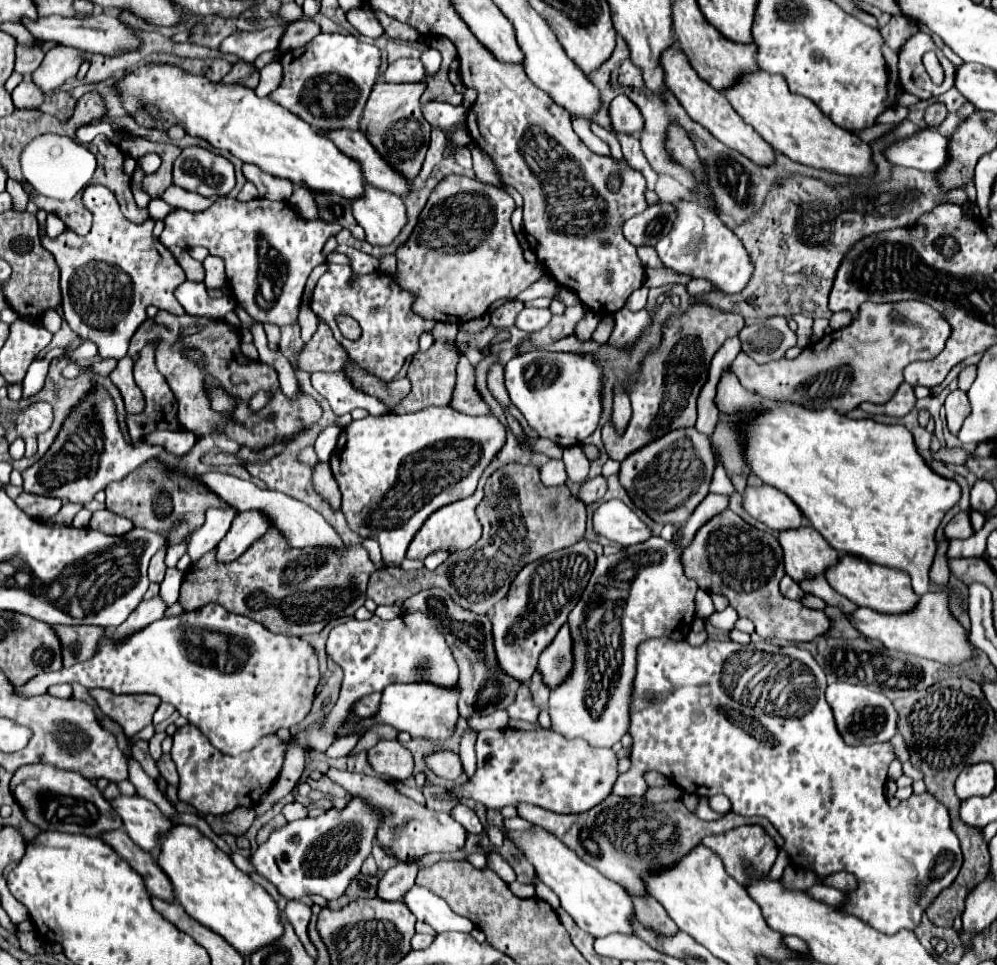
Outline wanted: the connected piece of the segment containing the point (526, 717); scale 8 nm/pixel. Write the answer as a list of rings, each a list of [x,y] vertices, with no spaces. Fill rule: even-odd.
[[[523,681],[521,687],[517,689],[517,695],[515,695],[513,703],[507,707],[507,713],[509,713],[511,719],[523,719],[527,723],[537,725],[537,719],[539,719],[541,709],[535,705],[527,681]]]

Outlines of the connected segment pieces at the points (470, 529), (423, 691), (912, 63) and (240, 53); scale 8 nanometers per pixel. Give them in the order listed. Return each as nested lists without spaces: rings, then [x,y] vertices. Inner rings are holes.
[[[483,487],[477,489],[471,497],[457,501],[457,503],[449,503],[441,509],[437,509],[435,513],[431,513],[427,517],[427,521],[421,525],[421,529],[415,533],[413,541],[409,543],[407,549],[407,559],[415,559],[415,561],[423,561],[429,553],[433,551],[445,551],[445,553],[453,553],[465,547],[471,547],[473,543],[477,543],[477,539],[481,537],[481,523],[475,515],[477,505],[483,499]]]
[[[419,681],[419,683],[393,683],[385,687],[383,699],[381,699],[381,709],[379,715],[373,719],[363,719],[359,729],[365,727],[369,729],[375,723],[385,723],[391,725],[399,731],[407,731],[413,737],[419,739],[429,739],[433,743],[443,743],[453,737],[459,711],[457,711],[457,699],[459,699],[459,685],[455,687],[441,687],[429,681]]]
[[[923,31],[913,33],[901,47],[901,53],[899,53],[899,79],[901,79],[901,85],[903,85],[905,91],[917,95],[919,99],[931,99],[931,97],[937,97],[937,95],[945,93],[947,89],[951,89],[953,81],[955,81],[955,71],[957,71],[955,65],[933,43],[931,35],[923,33]],[[927,51],[935,51],[939,63],[943,65],[943,71],[945,71],[943,85],[935,85],[929,79],[929,75],[927,75],[927,71],[921,63],[921,57]]]
[[[285,25],[267,27],[261,31],[237,31],[237,33],[229,35],[227,39],[223,39],[223,43],[219,45],[219,51],[237,55],[239,59],[243,59],[247,63],[253,63],[255,57],[261,55],[263,51],[277,49],[283,29],[285,29]]]

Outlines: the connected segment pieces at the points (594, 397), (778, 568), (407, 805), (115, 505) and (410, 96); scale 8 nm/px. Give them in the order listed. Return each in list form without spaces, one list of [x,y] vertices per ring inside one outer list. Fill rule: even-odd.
[[[533,349],[515,355],[505,365],[505,387],[513,395],[513,405],[525,415],[539,437],[551,439],[559,447],[581,445],[601,419],[603,369],[593,353],[553,353]]]
[[[731,509],[719,513],[713,517],[713,521],[707,521],[691,541],[691,545],[685,549],[683,555],[683,569],[689,579],[693,579],[703,591],[713,591],[719,595],[725,595],[729,599],[729,605],[739,613],[739,617],[747,617],[755,623],[757,635],[763,639],[787,639],[787,641],[811,641],[825,631],[831,629],[831,619],[823,611],[807,609],[801,601],[785,599],[779,593],[779,579],[785,575],[783,565],[783,549],[767,531],[759,531],[751,527],[747,521],[743,521],[739,515],[735,515]]]
[[[329,769],[327,775],[339,783],[349,795],[359,795],[363,799],[369,799],[377,807],[385,811],[383,825],[377,831],[377,841],[381,847],[387,847],[395,853],[397,861],[417,861],[423,859],[429,853],[453,853],[463,849],[465,845],[465,829],[453,821],[447,813],[433,811],[425,805],[415,803],[413,799],[397,793],[385,779],[381,777],[367,777],[361,773],[347,773],[339,769]]]
[[[151,459],[149,463],[143,463],[137,471],[129,473],[119,483],[111,483],[105,489],[105,494],[106,508],[109,511],[115,511],[117,515],[131,519],[135,527],[163,533],[167,539],[167,547],[173,547],[173,545],[185,541],[189,533],[197,531],[201,527],[201,523],[205,523],[207,509],[221,507],[221,505],[227,507],[225,501],[221,501],[211,491],[207,493],[207,489],[201,487],[197,481],[193,481],[187,475],[165,469],[155,459]]]
[[[377,81],[377,87],[373,87],[369,103],[365,105],[363,117],[361,117],[361,131],[367,135],[367,139],[393,163],[393,167],[401,167],[409,179],[415,179],[429,145],[429,133],[431,127],[421,115],[421,95],[427,89],[425,81],[419,83],[403,83],[403,85],[391,85]]]

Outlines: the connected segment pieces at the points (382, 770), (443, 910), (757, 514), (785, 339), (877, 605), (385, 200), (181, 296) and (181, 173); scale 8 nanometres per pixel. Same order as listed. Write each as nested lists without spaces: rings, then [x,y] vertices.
[[[379,741],[371,749],[371,767],[379,775],[405,781],[413,775],[413,755],[399,741]]]
[[[413,887],[403,901],[411,909],[411,913],[419,921],[425,921],[427,925],[431,925],[435,933],[445,933],[445,931],[471,933],[475,929],[475,925],[469,919],[453,913],[449,905],[441,901],[441,897],[437,897],[425,887]]]
[[[771,485],[747,487],[743,495],[743,507],[751,517],[775,531],[799,529],[805,525],[801,509],[783,491],[777,491]]]
[[[773,317],[755,325],[745,325],[739,331],[739,339],[741,351],[745,351],[757,363],[785,357],[785,351],[797,341],[795,333],[787,327],[785,317]]]
[[[843,555],[841,563],[837,563],[837,567],[833,567],[833,571],[829,571],[829,575],[825,579],[837,593],[845,595],[855,605],[869,607],[883,615],[909,613],[915,609],[915,605],[919,601],[919,595],[911,589],[911,579],[909,579],[909,575],[905,575],[905,571],[897,571],[897,569],[877,565],[877,563],[867,563],[857,557],[851,557],[851,555]]]
[[[367,185],[365,187],[365,199],[357,199],[353,201],[353,215],[357,219],[357,223],[365,229],[367,235],[367,243],[371,245],[387,245],[393,243],[399,233],[403,231],[403,227],[407,225],[407,213],[405,213],[405,203],[401,199],[397,199],[397,195],[389,195],[387,191],[377,191],[377,187]]]
[[[185,281],[177,287],[175,295],[189,315],[209,315],[213,319],[223,319],[227,311],[235,309],[235,301],[229,295],[223,295],[221,299],[209,299],[205,283]]]
[[[189,145],[173,163],[173,183],[201,197],[225,197],[235,187],[233,163],[209,149]]]

